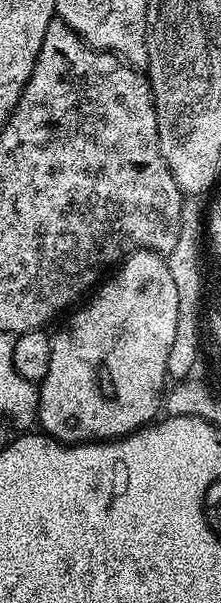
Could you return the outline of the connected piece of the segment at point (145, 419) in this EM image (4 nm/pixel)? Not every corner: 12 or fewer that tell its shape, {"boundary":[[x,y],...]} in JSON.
{"boundary":[[134,252],[50,339],[38,427],[123,439],[162,411],[165,256]]}

